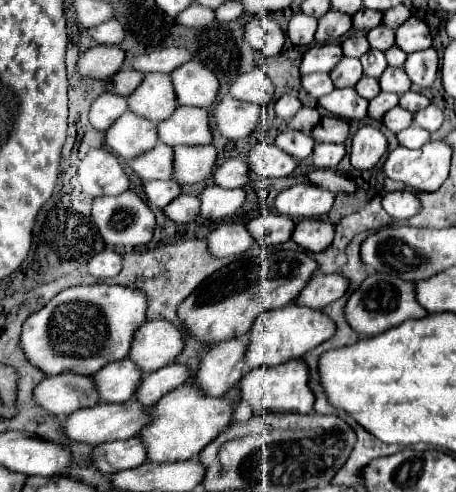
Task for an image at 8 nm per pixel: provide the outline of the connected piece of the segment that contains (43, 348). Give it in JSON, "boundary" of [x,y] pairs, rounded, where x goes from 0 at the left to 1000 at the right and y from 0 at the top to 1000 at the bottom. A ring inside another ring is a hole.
{"boundary":[[[169,579],[138,587],[90,632],[72,636],[46,677],[59,730],[99,762],[164,754],[204,762],[230,738],[274,730],[292,697],[296,665],[318,652],[318,596],[270,579]]]}

